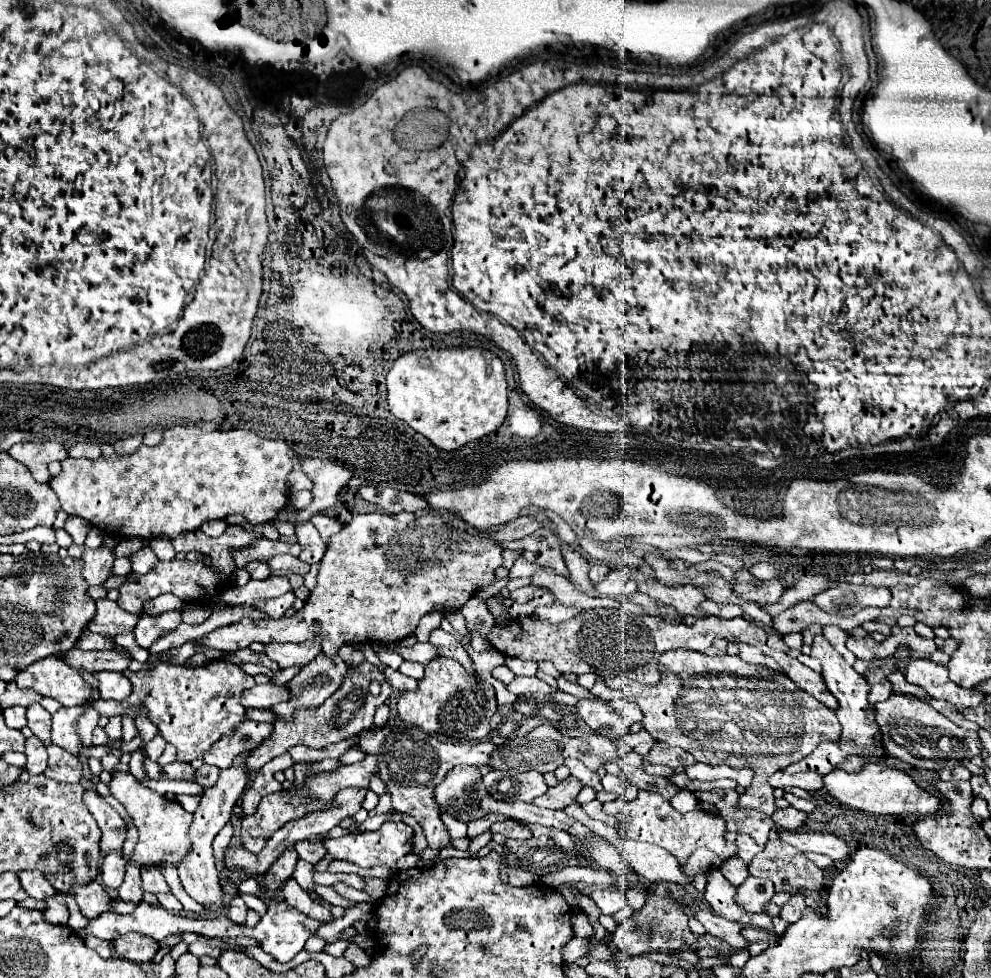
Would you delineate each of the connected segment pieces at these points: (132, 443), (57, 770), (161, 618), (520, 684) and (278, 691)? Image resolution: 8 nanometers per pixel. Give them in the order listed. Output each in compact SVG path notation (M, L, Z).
M131 435L131 437L125 437L125 439L117 439L113 443L113 447L115 447L115 453L127 455L127 453L133 453L135 449L139 449L141 441L143 441L143 435Z
M55 744L48 746L47 751L50 751L50 762L46 768L47 777L64 783L81 781L81 763L77 755L67 753Z
M173 609L173 611L165 611L161 615L147 615L143 613L135 631L135 639L141 647L151 647L161 635L171 633L173 629L177 629L181 625L181 613L183 609Z
M515 677L509 685L507 685L509 691L513 691L515 695L531 695L531 693L553 693L553 689L537 679L537 677Z
M265 683L265 685L255 685L243 693L243 703L247 703L247 709L251 707L273 707L281 701L287 701L291 697L291 691L287 685L275 685L275 683Z

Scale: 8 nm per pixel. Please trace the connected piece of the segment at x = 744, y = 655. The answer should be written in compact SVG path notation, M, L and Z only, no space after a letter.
M733 641L737 647L739 647L739 657L747 663L755 663L755 665L765 665L769 669L775 669L775 671L781 671L781 667L771 659L771 657L765 657L757 647L753 645L745 645L741 641Z

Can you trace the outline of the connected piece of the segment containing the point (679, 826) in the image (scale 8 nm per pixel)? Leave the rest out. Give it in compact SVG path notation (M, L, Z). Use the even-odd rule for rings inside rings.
M639 791L637 799L633 799L633 801L623 801L623 799L609 801L603 805L603 809L607 815L617 819L621 837L659 845L659 847L667 849L679 861L679 865L685 865L689 855L699 847L707 847L707 849L715 851L721 861L727 861L737 855L737 847L725 839L727 825L725 825L725 819L721 819L721 815L713 815L713 813L707 813L701 809L695 809L695 811L689 811L683 815L683 813L675 811L667 799L663 799L661 795L657 795L653 791Z

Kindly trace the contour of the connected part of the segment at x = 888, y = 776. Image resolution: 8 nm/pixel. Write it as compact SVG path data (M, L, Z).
M865 763L861 773L845 773L845 771L831 771L823 777L825 789L829 795L839 799L843 805L849 805L859 811L875 813L875 815L899 815L899 817L929 817L941 811L943 799L921 789L907 773L879 765L879 763Z

